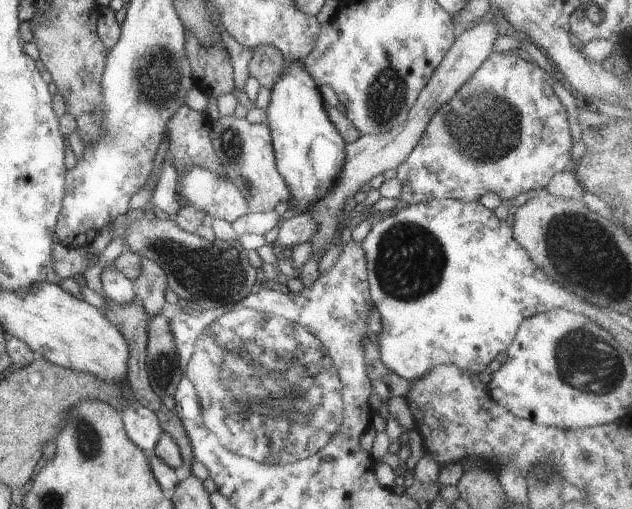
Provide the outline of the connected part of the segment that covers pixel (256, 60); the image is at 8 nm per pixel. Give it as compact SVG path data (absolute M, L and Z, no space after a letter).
M259 44L250 50L251 58L247 64L248 74L257 80L261 88L270 90L285 68L281 51L269 44Z

